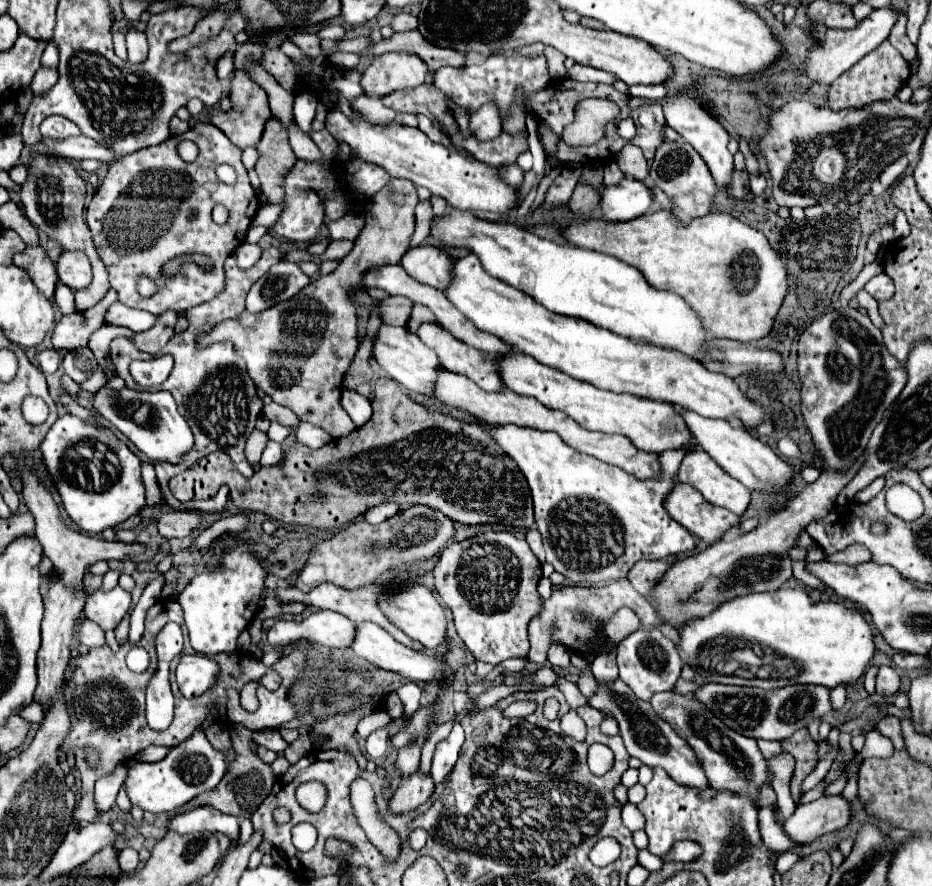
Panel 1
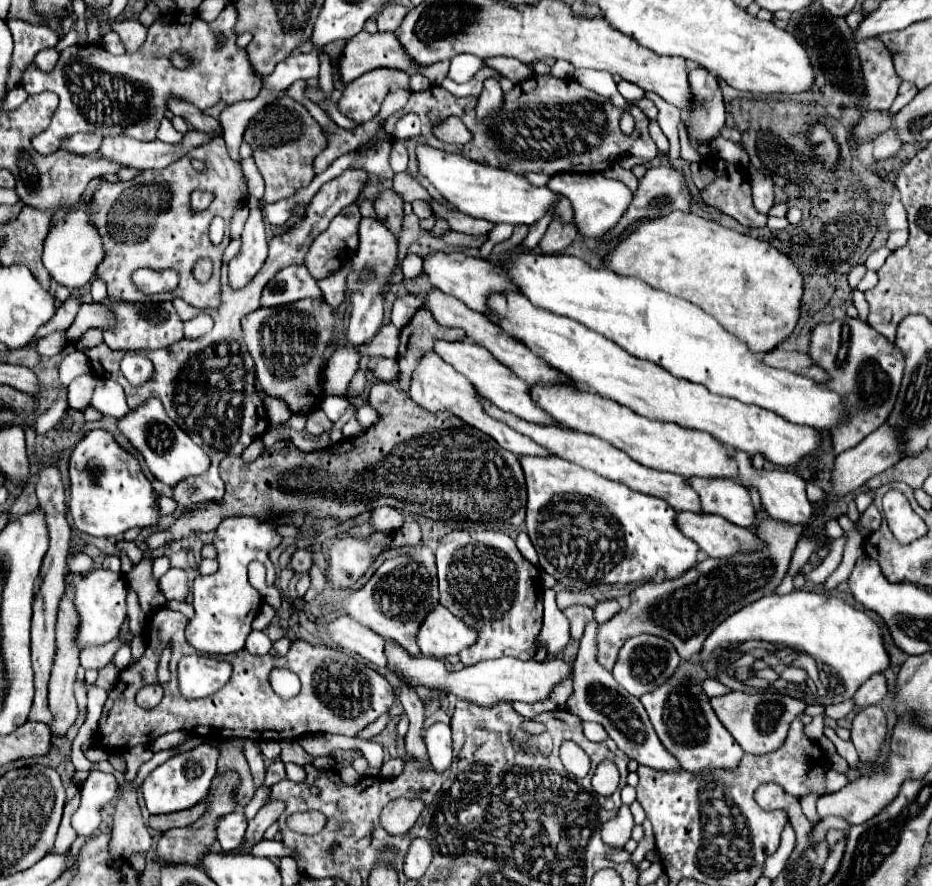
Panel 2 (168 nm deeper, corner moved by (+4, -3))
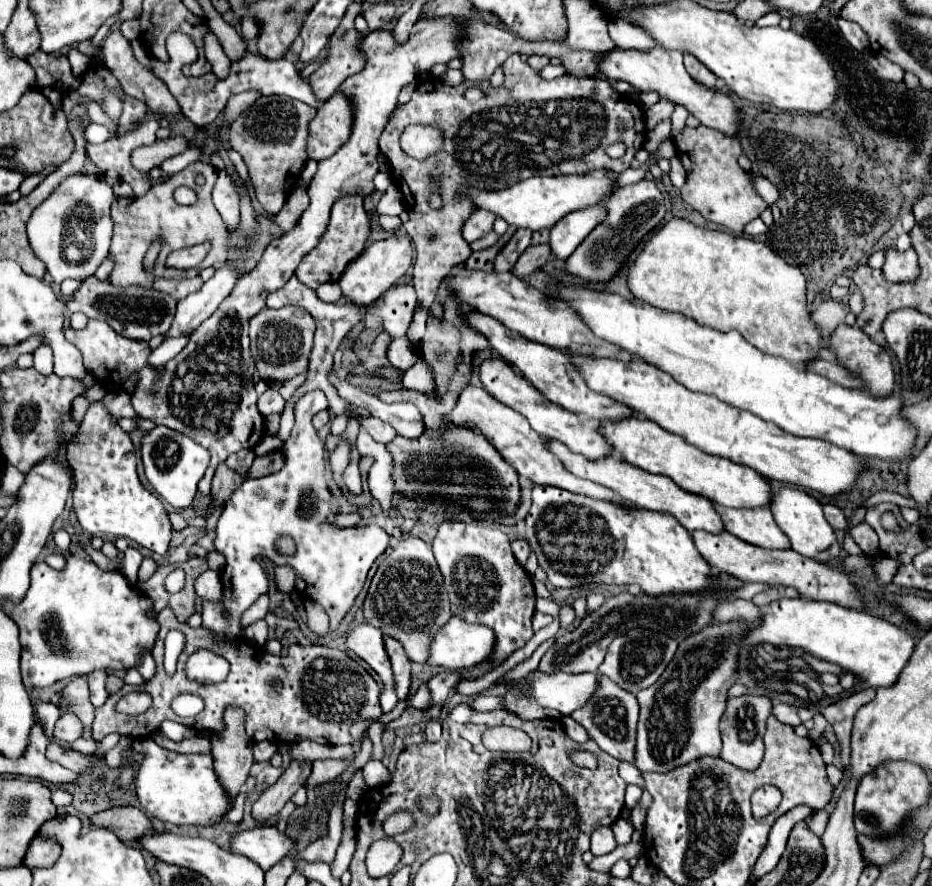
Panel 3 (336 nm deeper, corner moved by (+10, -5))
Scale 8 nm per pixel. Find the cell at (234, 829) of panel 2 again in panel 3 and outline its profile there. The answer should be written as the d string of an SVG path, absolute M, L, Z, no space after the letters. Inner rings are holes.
M257 825L251 829L237 829L229 839L229 849L251 857L263 869L271 869L293 847L293 841L277 831L275 825Z

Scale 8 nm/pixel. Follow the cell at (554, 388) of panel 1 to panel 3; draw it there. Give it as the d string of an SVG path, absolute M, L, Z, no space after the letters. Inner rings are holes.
M625 417L619 421L601 421L599 431L611 445L613 453L623 457L627 463L641 467L649 473L667 475L673 481L677 481L683 489L703 495L725 507L761 507L767 505L771 499L771 489L767 481L753 469L747 469L745 465L737 465L729 459L687 445L681 437L663 431L649 419Z

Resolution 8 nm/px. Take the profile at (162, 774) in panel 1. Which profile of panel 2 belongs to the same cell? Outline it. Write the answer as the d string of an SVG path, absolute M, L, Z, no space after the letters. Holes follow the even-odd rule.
M203 743L185 753L171 757L163 765L159 765L155 771L151 771L149 777L141 785L143 799L145 799L149 813L153 815L155 813L175 813L175 811L191 809L199 801L203 801L209 791L211 779L217 773L217 759L219 759L219 749Z

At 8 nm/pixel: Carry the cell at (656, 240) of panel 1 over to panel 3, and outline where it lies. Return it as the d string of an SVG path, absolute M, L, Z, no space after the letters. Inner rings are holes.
M673 217L643 245L627 267L627 285L635 297L659 309L681 311L719 331L739 331L753 347L773 357L805 363L827 347L809 319L805 307L805 277L787 265L769 245L701 229L681 217Z

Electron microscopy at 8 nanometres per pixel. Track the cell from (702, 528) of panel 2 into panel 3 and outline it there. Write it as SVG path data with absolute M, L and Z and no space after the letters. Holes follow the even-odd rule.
M693 531L693 541L703 559L715 567L717 571L729 573L733 577L741 577L743 581L757 581L757 583L769 583L769 585L787 585L795 587L801 597L805 599L817 599L817 601L831 601L843 607L861 609L863 601L857 597L855 585L849 581L847 573L833 569L829 565L823 565L819 561L813 561L809 557L799 555L793 549L763 549L755 547L751 543L743 543L739 537L721 531L721 533L707 533L707 531Z

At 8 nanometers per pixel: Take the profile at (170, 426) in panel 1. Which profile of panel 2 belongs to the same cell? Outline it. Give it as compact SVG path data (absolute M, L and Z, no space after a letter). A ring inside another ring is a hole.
M149 399L145 405L137 407L127 417L119 419L119 429L131 441L131 445L137 451L141 451L141 455L145 457L145 463L147 463L149 471L155 475L155 479L159 479L161 483L165 483L169 487L175 487L177 483L185 481L187 477L199 477L199 475L207 473L207 469L211 465L209 455L199 445L195 445L191 441L191 437L187 433L183 433L165 415L165 409L157 399Z

